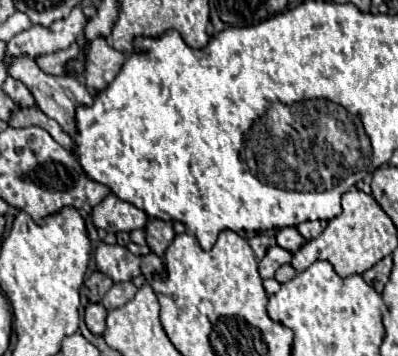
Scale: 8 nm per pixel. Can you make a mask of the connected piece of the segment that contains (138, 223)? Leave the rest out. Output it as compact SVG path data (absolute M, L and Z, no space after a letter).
M109 193L99 205L93 207L91 221L97 229L105 229L107 233L129 233L135 229L143 229L147 223L147 215L139 211L135 205L121 201L113 193Z

